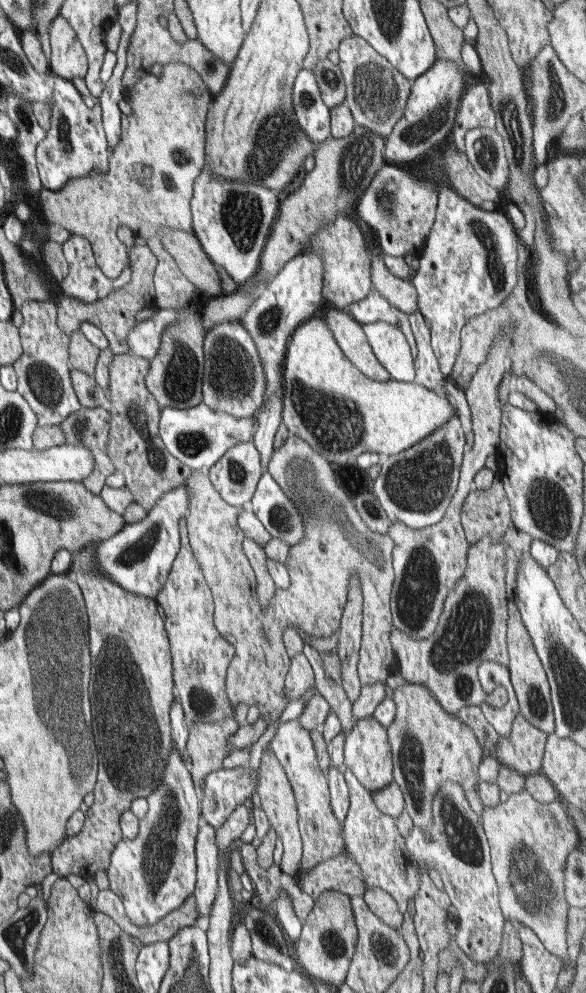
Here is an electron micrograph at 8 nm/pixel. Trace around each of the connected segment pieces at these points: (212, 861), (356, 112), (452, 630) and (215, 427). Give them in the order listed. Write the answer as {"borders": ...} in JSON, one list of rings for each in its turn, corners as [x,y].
{"borders":[[[[205,822],[200,824],[195,846],[197,882],[193,891],[197,900],[198,918],[210,914],[218,890],[220,854],[214,837],[216,829]]],[[[353,35],[340,42],[339,67],[343,72],[347,95],[345,105],[351,110],[356,126],[364,127],[366,132],[373,130],[384,138],[405,113],[412,82],[408,80],[387,58],[376,52],[363,38]]],[[[513,524],[501,536],[499,541],[492,541],[486,535],[483,539],[470,545],[467,550],[467,562],[463,575],[454,583],[448,591],[436,630],[425,639],[413,639],[399,628],[392,625],[390,631],[390,642],[397,659],[395,673],[400,674],[408,683],[424,685],[436,697],[446,712],[456,714],[460,708],[465,706],[479,706],[486,700],[486,693],[480,686],[477,671],[482,661],[495,660],[509,668],[509,656],[507,649],[507,622],[508,603],[506,586],[510,578],[506,576],[506,553],[505,548],[510,546],[516,554],[529,551],[533,538],[528,533],[522,532]]],[[[204,403],[184,410],[164,407],[159,418],[159,435],[166,451],[193,471],[208,471],[234,445],[252,442],[253,428],[255,428],[255,420],[252,417],[239,419],[228,413],[212,410]]]]}

